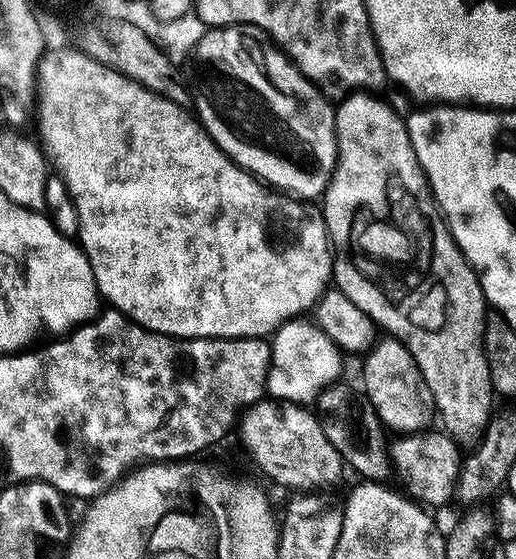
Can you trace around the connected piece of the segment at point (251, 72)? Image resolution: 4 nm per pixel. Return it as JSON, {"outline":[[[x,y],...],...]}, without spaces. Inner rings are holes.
{"outline":[[[243,24],[205,29],[203,36],[187,57],[187,68],[189,78],[187,74],[186,89],[190,95],[191,109],[194,111],[200,125],[204,127],[205,132],[216,141],[218,148],[222,148],[222,152],[226,152],[228,158],[238,163],[243,170],[250,171],[261,182],[282,192],[289,192],[302,200],[316,200],[323,195],[324,189],[328,187],[328,181],[331,180],[332,173],[336,167],[336,112],[333,103],[329,101],[319,86],[308,81],[297,70],[294,63],[284,55],[283,50],[271,38],[267,37],[263,30]]]}

